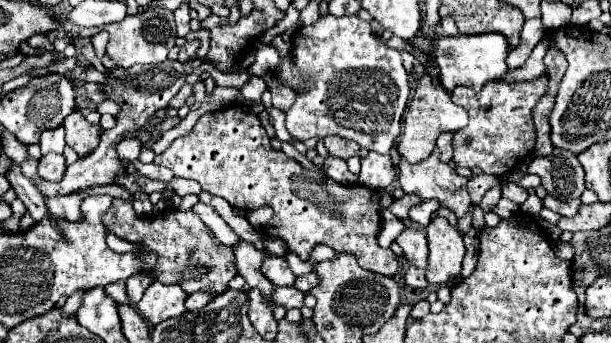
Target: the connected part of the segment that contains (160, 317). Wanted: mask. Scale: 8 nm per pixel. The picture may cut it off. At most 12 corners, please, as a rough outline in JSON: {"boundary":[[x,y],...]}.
{"boundary":[[155,281],[135,309],[157,325],[183,315],[187,293]]}

